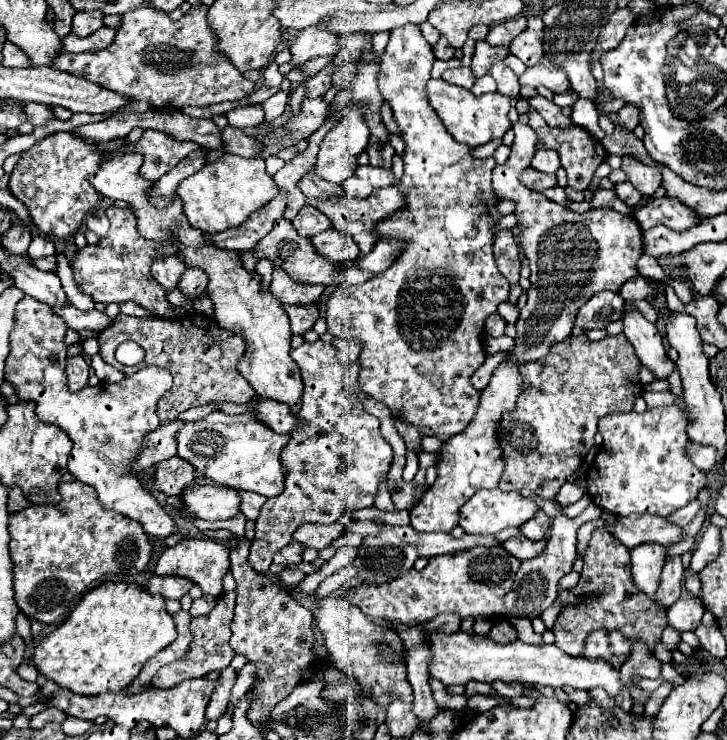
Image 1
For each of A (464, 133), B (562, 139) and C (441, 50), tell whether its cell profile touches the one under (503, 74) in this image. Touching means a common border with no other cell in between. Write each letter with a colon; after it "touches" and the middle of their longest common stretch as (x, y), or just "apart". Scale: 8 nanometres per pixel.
A: touches (503, 94)
B: apart
C: apart

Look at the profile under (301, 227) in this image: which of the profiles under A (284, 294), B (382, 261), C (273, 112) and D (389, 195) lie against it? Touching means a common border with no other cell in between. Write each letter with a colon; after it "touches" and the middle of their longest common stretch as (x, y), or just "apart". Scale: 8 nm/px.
A: apart
B: apart
C: apart
D: touches (322, 212)

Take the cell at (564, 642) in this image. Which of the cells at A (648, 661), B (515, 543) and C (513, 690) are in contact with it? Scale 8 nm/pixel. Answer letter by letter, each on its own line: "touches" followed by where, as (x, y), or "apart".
A: touches (645, 643)
B: apart
C: apart

